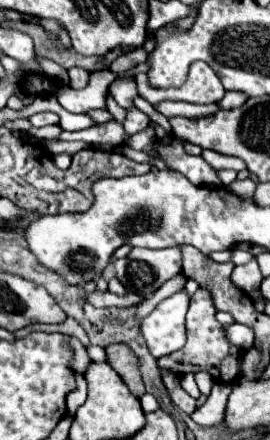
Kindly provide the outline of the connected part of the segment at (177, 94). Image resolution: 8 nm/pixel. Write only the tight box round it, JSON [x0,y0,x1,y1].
[138,62,226,106]

